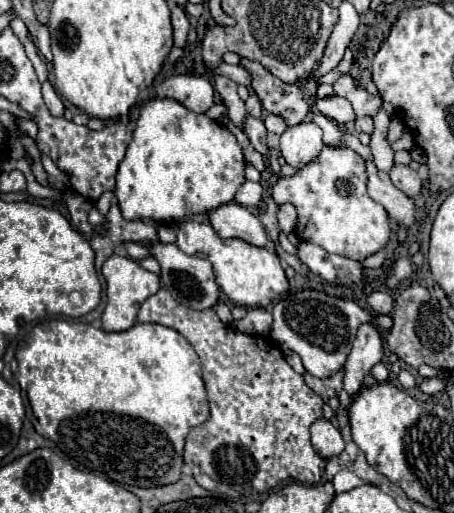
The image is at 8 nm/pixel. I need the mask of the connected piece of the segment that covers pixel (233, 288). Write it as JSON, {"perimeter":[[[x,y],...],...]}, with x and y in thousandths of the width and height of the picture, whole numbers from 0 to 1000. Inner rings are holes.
{"perimeter":[[[416,429],[416,433],[399,437],[399,444],[390,452],[390,480],[407,495],[425,495],[425,499],[443,495],[447,503],[456,503],[469,515],[478,554],[482,554],[487,569],[513,593],[526,593],[540,600],[584,600],[606,585],[606,577],[623,573],[637,561],[632,538],[619,522],[619,507],[610,495],[579,487],[579,483],[562,483],[522,464],[491,468],[474,456],[469,441],[456,433]]]}

